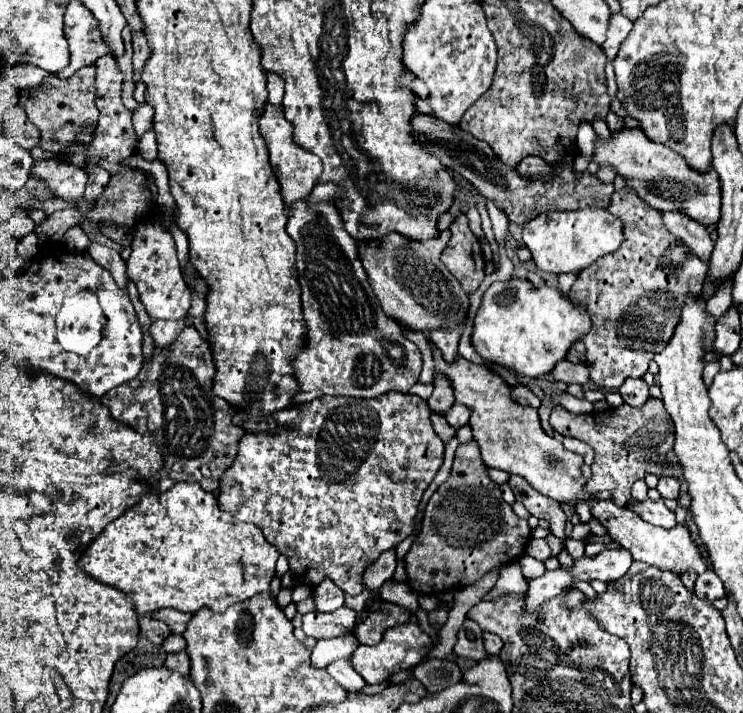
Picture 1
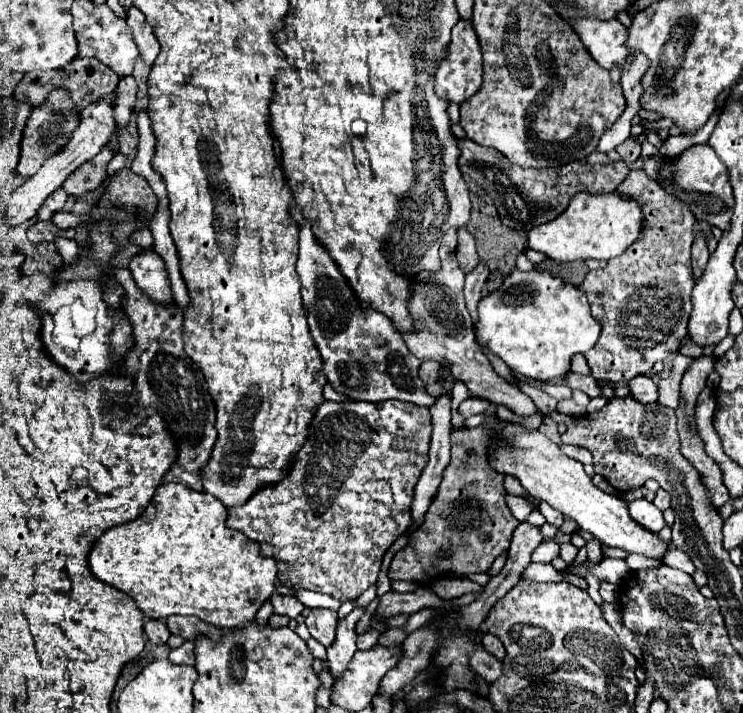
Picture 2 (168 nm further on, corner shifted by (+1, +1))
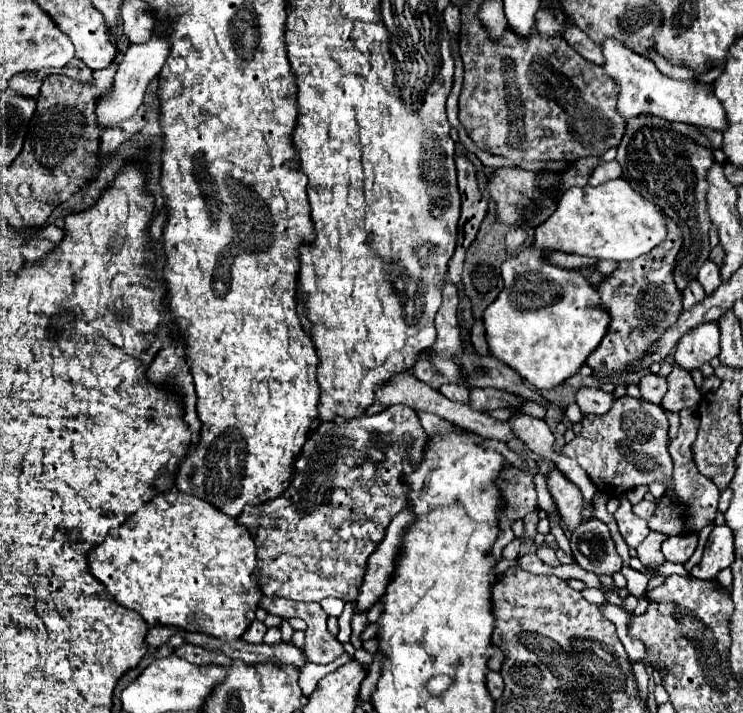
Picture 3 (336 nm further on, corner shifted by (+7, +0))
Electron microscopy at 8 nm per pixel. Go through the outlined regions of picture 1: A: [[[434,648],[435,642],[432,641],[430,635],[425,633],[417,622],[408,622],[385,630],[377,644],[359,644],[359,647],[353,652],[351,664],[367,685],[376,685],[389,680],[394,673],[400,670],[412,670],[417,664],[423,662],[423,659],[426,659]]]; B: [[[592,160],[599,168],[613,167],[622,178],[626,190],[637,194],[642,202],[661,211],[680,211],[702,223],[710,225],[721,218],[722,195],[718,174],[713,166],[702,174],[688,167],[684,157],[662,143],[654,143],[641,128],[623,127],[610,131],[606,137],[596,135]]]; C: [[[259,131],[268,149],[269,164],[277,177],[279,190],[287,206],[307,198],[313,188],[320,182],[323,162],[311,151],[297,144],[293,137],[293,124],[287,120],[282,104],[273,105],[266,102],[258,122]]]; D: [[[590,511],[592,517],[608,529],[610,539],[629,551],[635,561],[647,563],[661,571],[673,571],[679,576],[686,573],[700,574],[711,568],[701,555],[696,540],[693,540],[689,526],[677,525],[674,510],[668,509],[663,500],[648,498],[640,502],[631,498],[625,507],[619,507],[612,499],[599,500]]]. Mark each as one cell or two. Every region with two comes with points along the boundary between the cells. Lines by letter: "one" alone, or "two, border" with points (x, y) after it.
A: one
B: one
C: one
D: two, border (625, 506), (652, 524), (664, 528), (671, 528), (677, 525)

